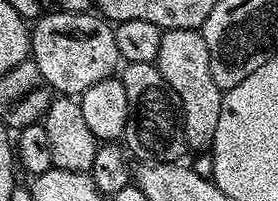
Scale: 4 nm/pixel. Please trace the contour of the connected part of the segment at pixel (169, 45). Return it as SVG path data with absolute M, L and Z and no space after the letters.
M173 29L164 31L161 37L161 49L155 63L161 77L177 93L183 110L183 128L185 141L192 152L206 152L211 146L217 121L221 117L223 92L213 81L213 72L209 69L209 49L205 46L205 37L199 29Z

